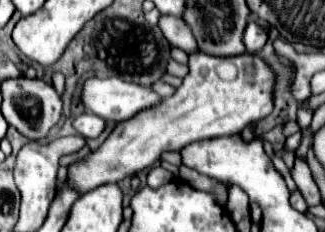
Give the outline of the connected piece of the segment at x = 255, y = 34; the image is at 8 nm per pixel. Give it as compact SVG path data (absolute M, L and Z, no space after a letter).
M251 16L249 26L247 26L247 30L245 30L245 38L243 38L243 42L245 42L245 46L247 46L247 52L249 52L249 54L259 52L259 50L267 44L267 40L269 40L269 32L257 24L255 16Z

